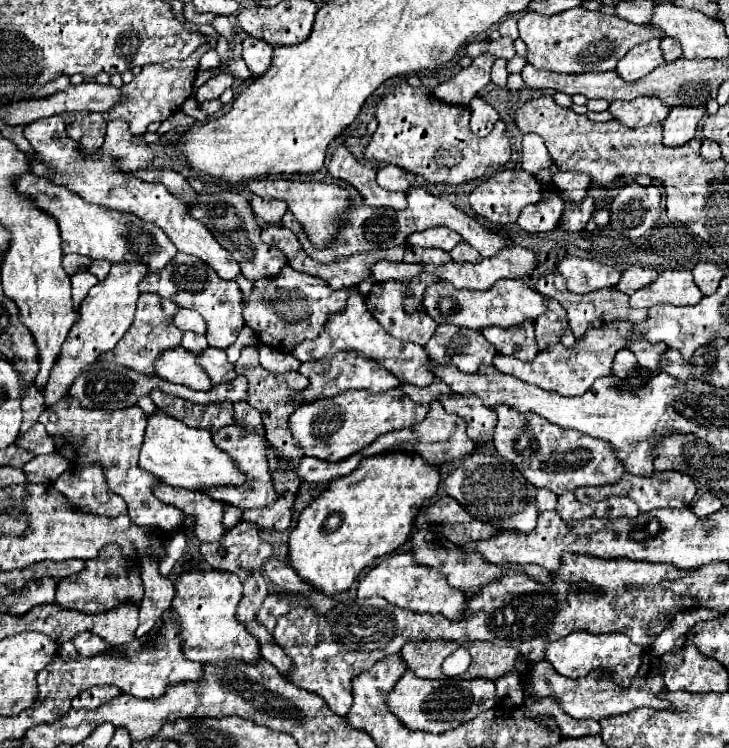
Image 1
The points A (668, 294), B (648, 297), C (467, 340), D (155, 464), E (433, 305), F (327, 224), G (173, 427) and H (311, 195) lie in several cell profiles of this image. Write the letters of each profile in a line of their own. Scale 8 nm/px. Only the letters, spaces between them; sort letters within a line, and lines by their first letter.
A B
C
D G
E
F H

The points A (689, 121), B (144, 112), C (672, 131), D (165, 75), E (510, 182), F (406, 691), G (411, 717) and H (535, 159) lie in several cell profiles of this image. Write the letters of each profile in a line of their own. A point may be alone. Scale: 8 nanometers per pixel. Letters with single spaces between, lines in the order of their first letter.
A C
B D
E
F G
H

